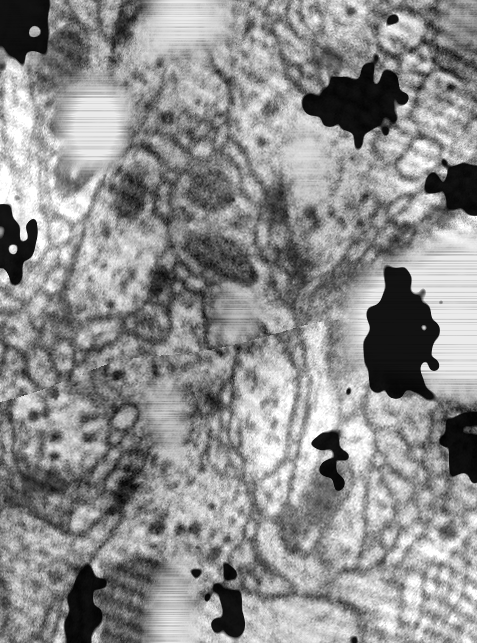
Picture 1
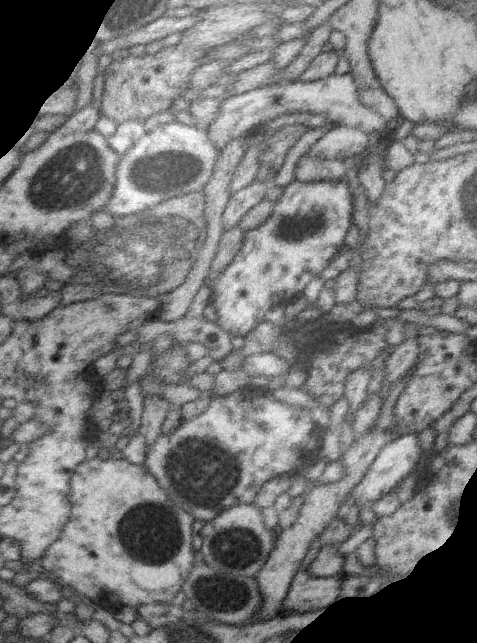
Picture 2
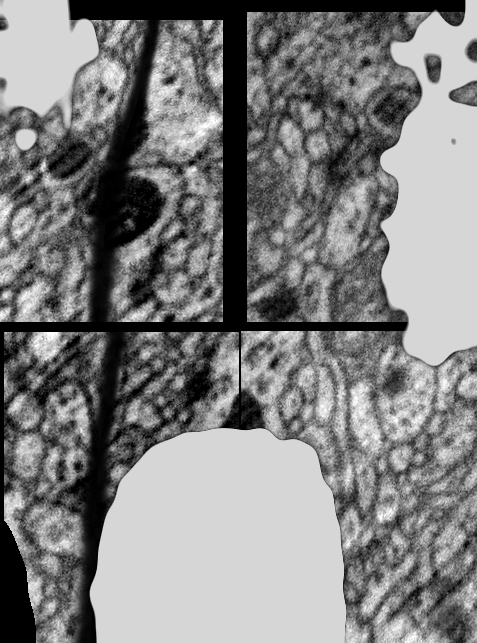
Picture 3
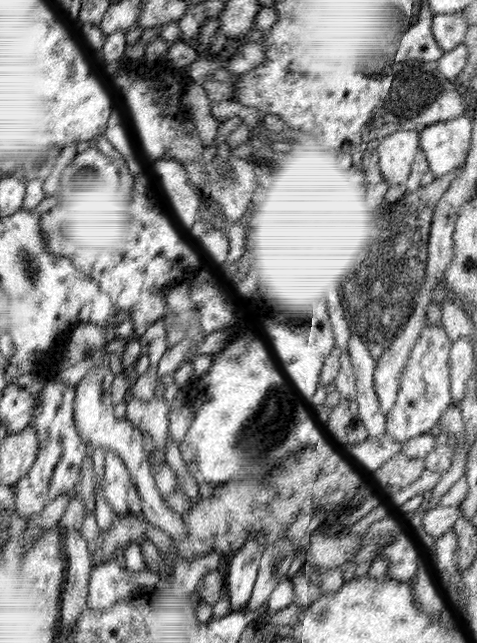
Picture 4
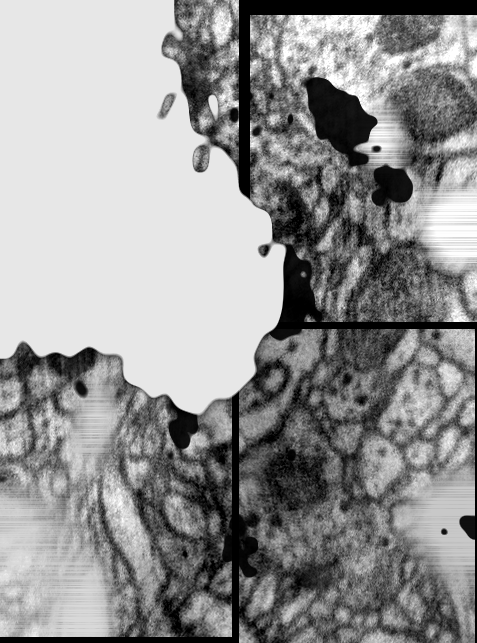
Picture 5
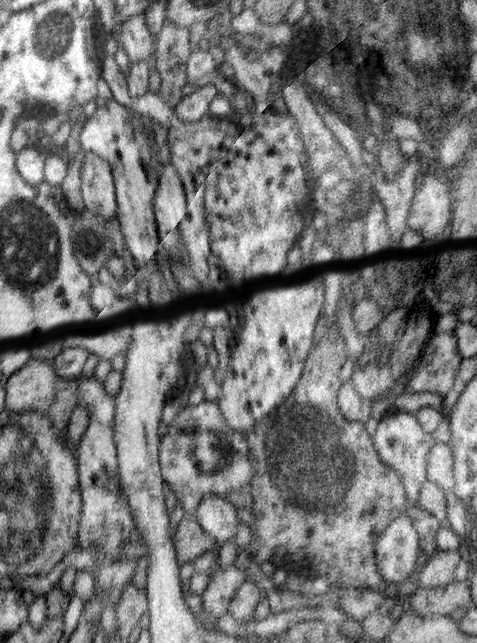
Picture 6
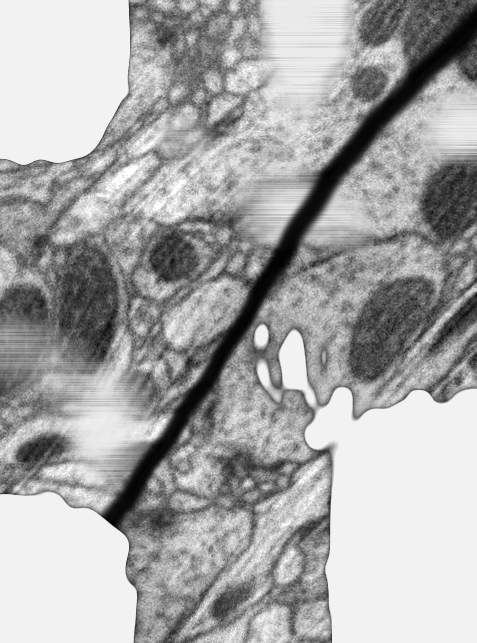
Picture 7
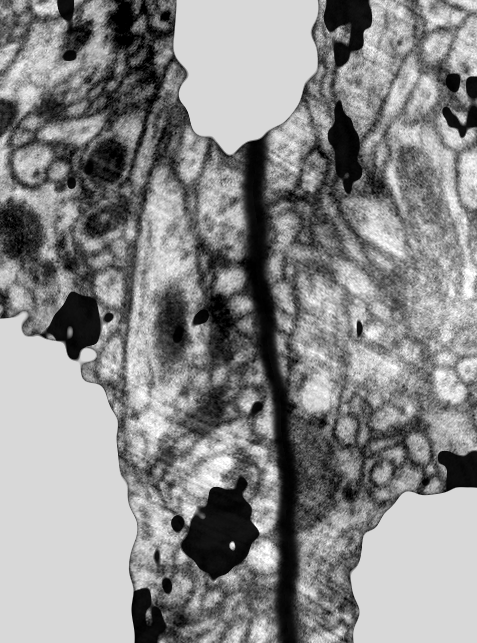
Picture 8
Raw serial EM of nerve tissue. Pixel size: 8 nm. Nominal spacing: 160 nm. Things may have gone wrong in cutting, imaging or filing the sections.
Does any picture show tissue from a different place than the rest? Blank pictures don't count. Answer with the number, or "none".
7

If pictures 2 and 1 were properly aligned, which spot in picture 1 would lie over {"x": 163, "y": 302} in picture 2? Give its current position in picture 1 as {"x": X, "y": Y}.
{"x": 298, "y": 285}

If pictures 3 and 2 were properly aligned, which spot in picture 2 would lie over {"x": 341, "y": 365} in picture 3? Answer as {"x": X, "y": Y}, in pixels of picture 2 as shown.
{"x": 196, "y": 216}

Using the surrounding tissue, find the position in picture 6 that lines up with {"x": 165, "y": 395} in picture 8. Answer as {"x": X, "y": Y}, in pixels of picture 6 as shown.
{"x": 167, "y": 348}

